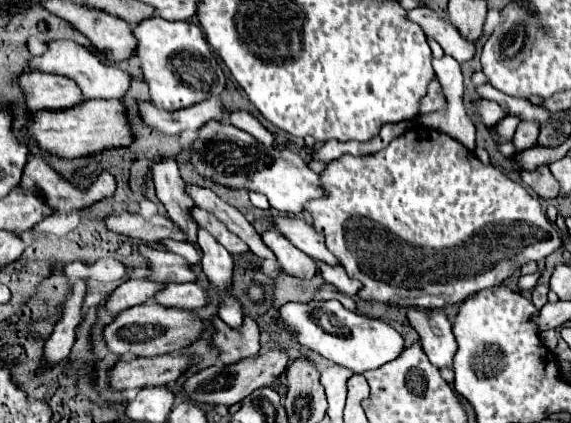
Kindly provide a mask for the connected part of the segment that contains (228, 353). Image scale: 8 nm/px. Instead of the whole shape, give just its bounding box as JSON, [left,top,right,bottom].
[212,317,260,365]

